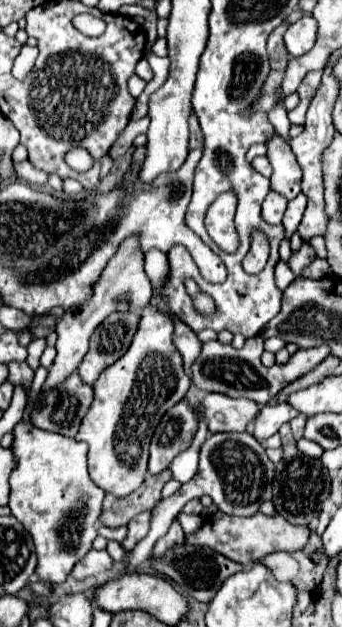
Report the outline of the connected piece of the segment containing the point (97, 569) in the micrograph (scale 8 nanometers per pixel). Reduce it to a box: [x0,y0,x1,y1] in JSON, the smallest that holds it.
[72,549,114,579]

